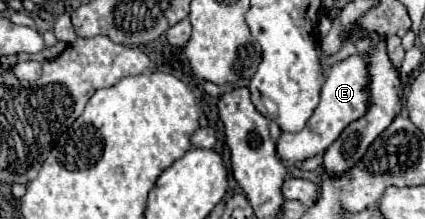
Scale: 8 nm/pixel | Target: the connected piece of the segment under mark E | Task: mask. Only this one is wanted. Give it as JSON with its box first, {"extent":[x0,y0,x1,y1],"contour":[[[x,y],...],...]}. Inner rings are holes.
{"extent":[278,56,368,162],"contour":[[[350,56],[338,64],[334,64],[328,70],[326,82],[322,86],[320,92],[320,104],[316,106],[314,114],[310,116],[310,120],[306,122],[306,126],[300,132],[294,134],[284,134],[278,138],[278,158],[282,162],[302,162],[306,158],[324,154],[328,150],[328,146],[340,136],[340,132],[354,120],[358,120],[364,112],[366,112],[366,102],[368,102],[368,94],[366,94],[366,60],[364,56]]]}

